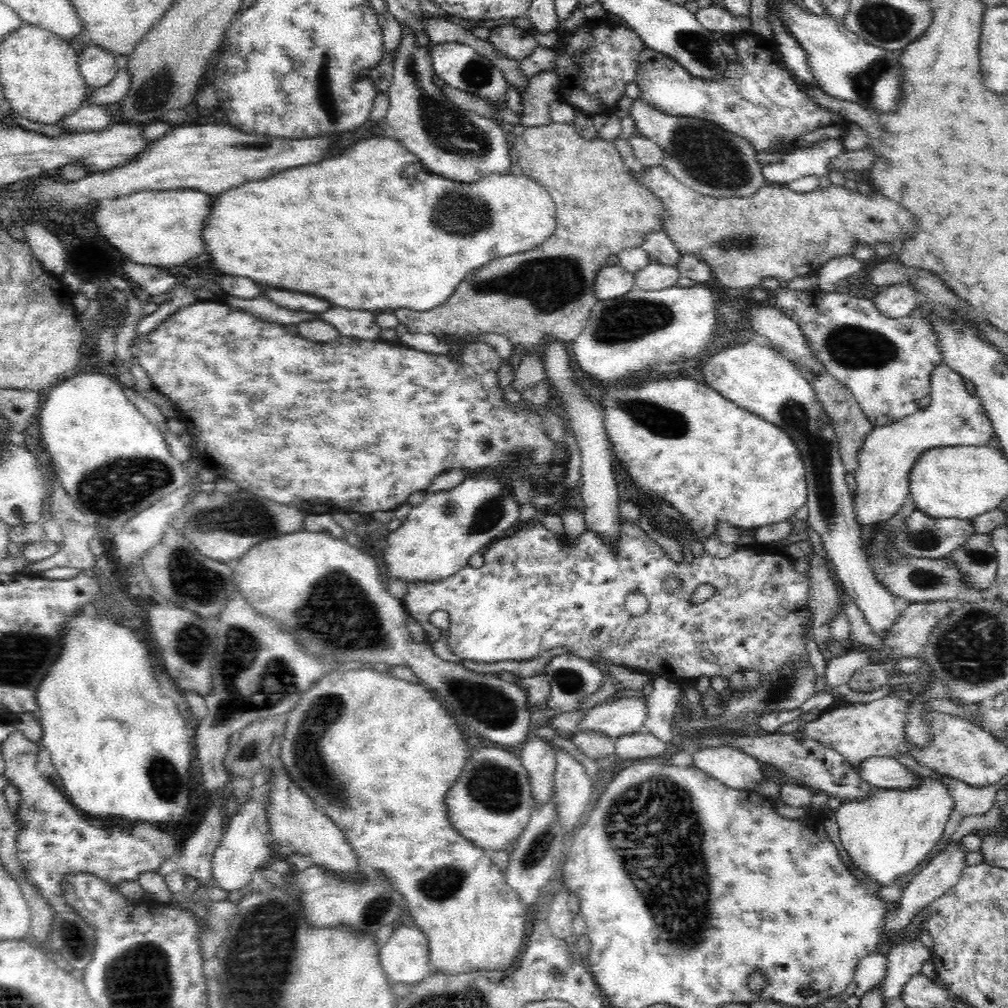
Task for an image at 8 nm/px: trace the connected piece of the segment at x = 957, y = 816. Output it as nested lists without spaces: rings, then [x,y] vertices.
[[[922,768],[921,770],[923,776],[933,778],[944,784],[947,791],[955,800],[955,810],[951,814],[950,820],[946,822],[944,832],[942,832],[939,840],[943,845],[947,845],[950,842],[948,841],[949,837],[955,833],[964,816],[972,816],[972,814],[983,815],[985,812],[988,812],[993,805],[996,792],[999,789],[997,785],[976,788],[959,780],[943,777],[926,768]]]

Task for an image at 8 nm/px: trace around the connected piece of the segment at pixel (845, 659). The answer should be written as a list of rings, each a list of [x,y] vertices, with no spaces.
[[[849,652],[840,657],[831,658],[825,668],[827,686],[831,690],[848,683],[856,670],[872,663],[876,663],[876,658],[872,654],[863,652]]]

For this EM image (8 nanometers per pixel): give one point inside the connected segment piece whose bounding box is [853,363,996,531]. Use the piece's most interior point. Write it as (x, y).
(954, 417)

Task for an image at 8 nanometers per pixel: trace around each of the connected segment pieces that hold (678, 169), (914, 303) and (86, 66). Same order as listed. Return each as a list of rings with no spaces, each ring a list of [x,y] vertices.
[[[641,97],[633,100],[630,115],[642,137],[662,148],[666,160],[662,161],[672,176],[696,189],[700,194],[714,197],[749,197],[767,184],[756,155],[758,152],[746,139],[726,132],[707,120],[686,116],[672,116],[653,109]]]
[[[896,284],[873,298],[880,313],[892,318],[914,314],[920,304],[913,284]]]
[[[90,44],[79,55],[80,73],[90,90],[112,83],[119,69],[116,55],[98,45]]]

